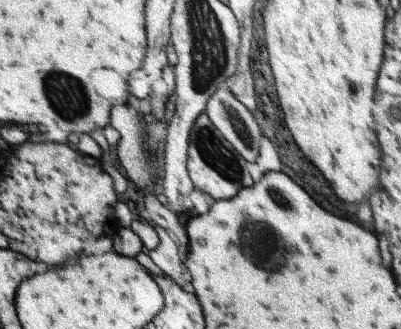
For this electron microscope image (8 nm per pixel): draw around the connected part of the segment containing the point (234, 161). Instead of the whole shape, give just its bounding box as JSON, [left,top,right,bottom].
[186,112,254,200]

